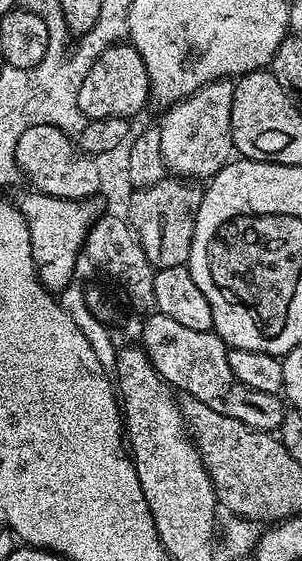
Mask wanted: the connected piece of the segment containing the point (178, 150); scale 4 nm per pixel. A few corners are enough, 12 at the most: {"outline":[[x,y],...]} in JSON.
{"outline":[[202,84],[157,125],[175,177],[206,182],[234,152],[234,85]]}

